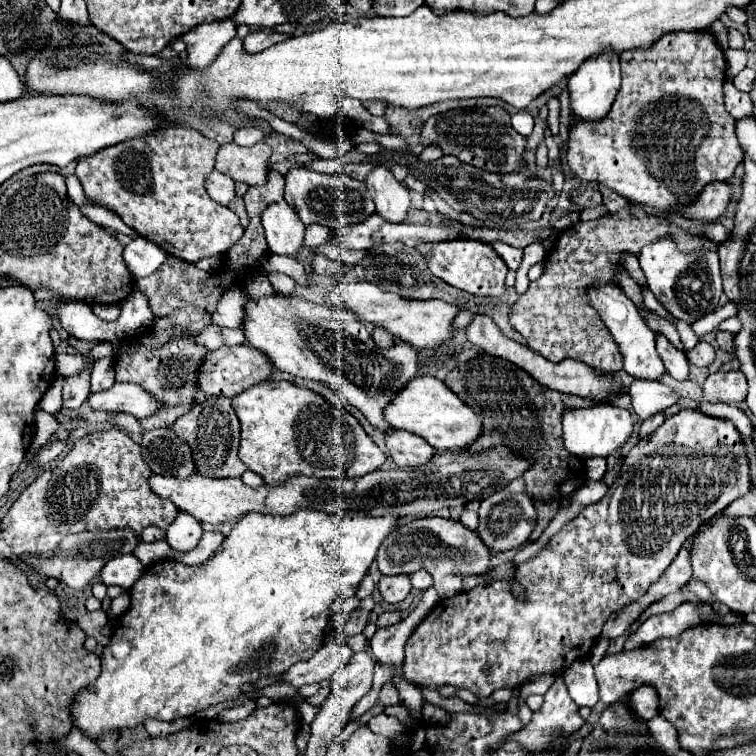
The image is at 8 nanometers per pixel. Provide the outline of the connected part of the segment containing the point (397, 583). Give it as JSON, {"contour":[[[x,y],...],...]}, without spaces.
{"contour":[[[399,574],[399,576],[381,576],[377,588],[381,592],[383,602],[397,604],[411,592],[411,582],[409,582],[409,576],[403,576],[403,574]]]}

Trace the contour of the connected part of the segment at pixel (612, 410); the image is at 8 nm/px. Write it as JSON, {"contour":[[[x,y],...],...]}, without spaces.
{"contour":[[[595,404],[587,408],[565,408],[561,414],[563,444],[573,456],[585,454],[587,458],[609,456],[613,450],[623,448],[633,434],[633,418],[627,410],[611,404]]]}

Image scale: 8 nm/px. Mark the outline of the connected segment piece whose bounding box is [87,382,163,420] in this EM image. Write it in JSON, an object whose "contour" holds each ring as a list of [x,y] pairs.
{"contour":[[[117,382],[105,392],[89,394],[87,400],[93,410],[125,412],[125,414],[133,414],[139,420],[149,418],[163,408],[163,404],[155,400],[155,396],[139,388],[139,384],[131,384],[131,382]]]}

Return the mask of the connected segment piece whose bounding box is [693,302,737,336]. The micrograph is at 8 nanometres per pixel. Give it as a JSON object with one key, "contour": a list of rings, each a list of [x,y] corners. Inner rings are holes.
{"contour":[[[735,302],[725,304],[725,306],[721,306],[721,308],[717,308],[715,312],[703,316],[697,324],[693,324],[693,330],[695,330],[697,336],[705,336],[707,332],[713,332],[725,318],[735,316],[735,314],[737,314],[737,304],[735,304]]]}

